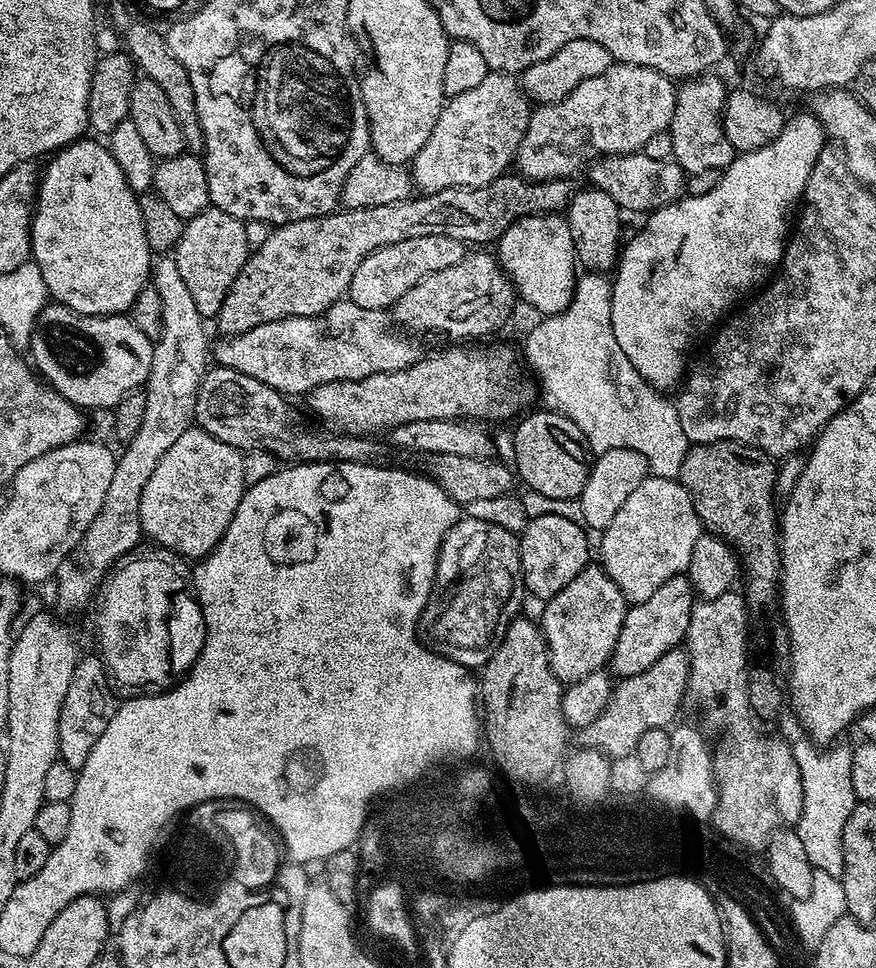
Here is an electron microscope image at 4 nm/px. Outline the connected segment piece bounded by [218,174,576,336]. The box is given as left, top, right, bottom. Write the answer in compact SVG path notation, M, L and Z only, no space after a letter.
M503 174L484 186L473 188L447 188L437 192L413 195L406 200L386 202L386 206L369 208L344 208L329 212L326 216L302 218L271 229L266 242L249 255L244 268L233 282L232 288L220 307L218 323L221 333L237 336L239 332L262 326L266 322L284 320L288 316L319 316L331 304L335 304L347 293L354 270L370 254L380 248L394 246L394 242L406 242L406 238L445 236L454 238L465 246L492 246L499 241L506 229L524 216L555 215L563 213L575 196L575 181L570 178L527 181L519 174Z

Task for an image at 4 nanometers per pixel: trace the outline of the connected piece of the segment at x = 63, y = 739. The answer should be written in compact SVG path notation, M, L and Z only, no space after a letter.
M81 655L74 666L74 678L70 678L70 690L66 690L66 702L62 706L62 714L58 722L60 735L59 759L64 760L74 769L81 769L90 758L90 750L94 750L94 742L102 738L106 726L110 726L110 718L116 712L118 699L112 693L109 673L99 655Z

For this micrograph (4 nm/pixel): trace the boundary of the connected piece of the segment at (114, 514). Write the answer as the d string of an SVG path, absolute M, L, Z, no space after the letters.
M157 259L150 280L160 294L162 327L152 350L152 369L146 385L146 414L138 434L127 441L123 447L124 453L119 453L102 510L98 510L94 522L90 522L84 531L76 551L63 560L56 571L56 600L68 612L86 607L92 595L101 591L106 577L113 571L115 560L123 561L129 555L127 552L142 540L142 490L146 482L150 482L150 474L154 474L162 454L166 454L166 450L170 450L170 446L174 446L174 442L178 442L178 438L193 427L196 395L200 392L200 383L210 364L210 340L208 344L208 336L204 333L206 320L198 314L198 306L194 306L194 298L190 298L190 290L186 290L182 274L178 274L175 259Z

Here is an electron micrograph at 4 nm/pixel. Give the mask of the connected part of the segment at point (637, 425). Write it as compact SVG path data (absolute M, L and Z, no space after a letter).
M581 273L575 293L562 311L545 315L528 334L524 358L538 372L540 400L549 411L570 417L583 432L589 449L600 455L606 450L634 449L647 458L649 471L658 477L677 479L682 462L689 450L688 439L682 430L681 419L673 401L662 398L657 389L649 386L623 353L614 335L610 320L612 305L611 281L603 273Z

